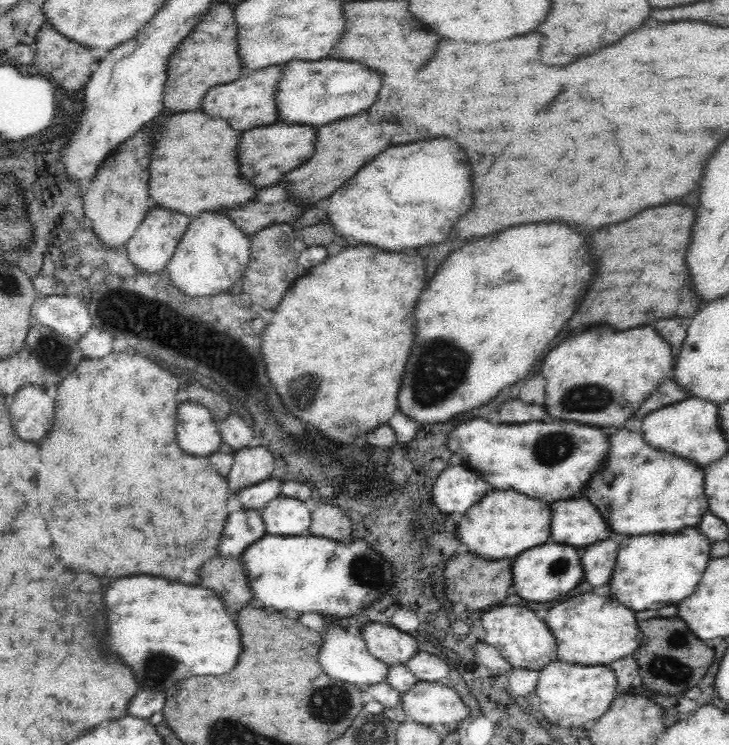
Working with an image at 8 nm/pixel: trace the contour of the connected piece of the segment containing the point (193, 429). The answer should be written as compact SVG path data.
M189 401L178 406L176 438L180 448L194 456L211 456L222 442L209 408Z

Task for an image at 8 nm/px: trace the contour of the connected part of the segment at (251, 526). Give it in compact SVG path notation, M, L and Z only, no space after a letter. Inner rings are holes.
M241 509L232 512L226 520L218 554L224 557L238 557L250 544L260 540L265 534L266 526L261 511Z

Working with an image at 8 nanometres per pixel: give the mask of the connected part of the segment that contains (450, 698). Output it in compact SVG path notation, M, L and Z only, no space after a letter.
M418 681L408 692L400 693L407 717L426 726L456 724L468 718L470 708L448 683Z

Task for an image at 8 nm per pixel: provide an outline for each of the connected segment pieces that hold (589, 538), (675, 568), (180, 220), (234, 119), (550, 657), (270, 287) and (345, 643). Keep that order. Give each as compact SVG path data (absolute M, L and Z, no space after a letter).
M588 499L557 500L550 503L550 540L581 550L606 538L614 538L608 522Z
M696 527L676 533L628 536L618 546L618 560L614 564L612 580L608 582L609 596L636 612L677 605L697 588L710 560L711 545Z
M152 206L148 214L144 216L140 226L134 231L132 238L129 238L125 244L131 263L138 270L148 274L160 272L166 267L172 254L175 253L176 246L178 246L178 242L184 236L184 232L186 232L190 222L189 216L185 214L174 210L166 210L159 206Z
M274 65L242 74L238 80L228 84L217 84L204 96L201 111L211 117L220 117L240 134L256 127L265 127L277 121L273 94L276 82L280 80L282 66Z
M516 604L491 607L481 617L481 625L484 628L485 642L498 648L500 654L510 662L512 668L526 668L542 670L547 664L557 660L557 644L554 633L548 629L536 612L530 608L522 608Z
M288 223L273 224L248 236L251 244L250 260L241 278L243 291L248 293L254 306L274 310L291 284L301 275L294 254L296 232Z
M329 621L322 632L322 646L318 650L318 660L326 675L356 685L361 689L386 681L388 665L370 654L364 639L348 634L343 628L331 624Z

